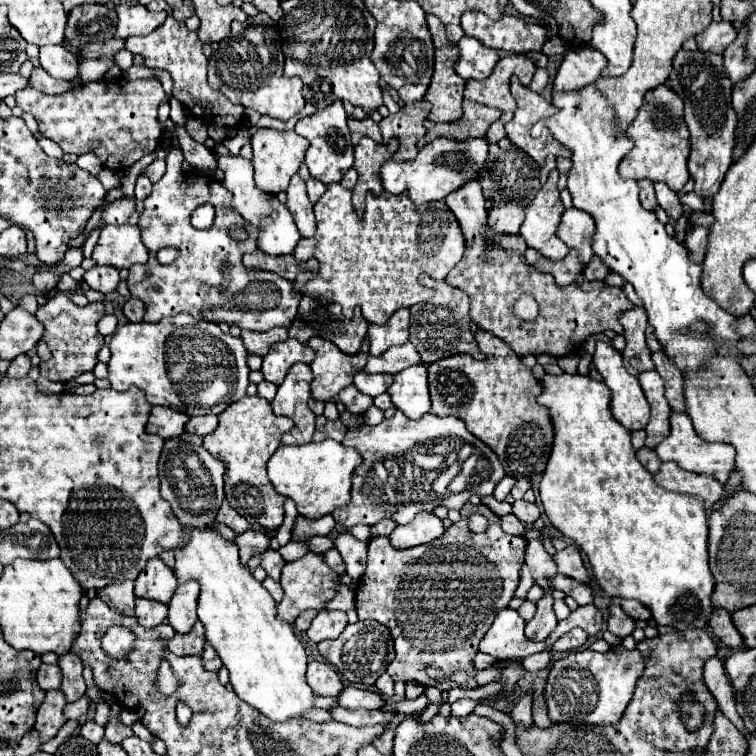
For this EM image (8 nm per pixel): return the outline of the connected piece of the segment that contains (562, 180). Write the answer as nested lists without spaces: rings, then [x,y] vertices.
[[[557,157],[557,169],[559,169],[559,189],[563,191],[565,185],[567,185],[567,175],[569,175],[569,169],[571,169],[571,159]]]

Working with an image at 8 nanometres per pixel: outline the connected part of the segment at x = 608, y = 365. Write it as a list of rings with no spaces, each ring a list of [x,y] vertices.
[[[597,341],[593,363],[605,385],[611,389],[611,413],[629,431],[643,429],[649,421],[649,403],[635,375],[627,373],[621,353],[611,345]]]

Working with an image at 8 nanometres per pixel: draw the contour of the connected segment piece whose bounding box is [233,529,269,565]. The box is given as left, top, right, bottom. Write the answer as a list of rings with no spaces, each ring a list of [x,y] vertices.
[[[247,529],[245,533],[239,533],[235,535],[233,543],[239,547],[239,555],[241,555],[241,563],[247,565],[249,557],[259,553],[259,551],[265,551],[269,547],[269,537],[259,533],[259,531],[253,531],[253,529]]]

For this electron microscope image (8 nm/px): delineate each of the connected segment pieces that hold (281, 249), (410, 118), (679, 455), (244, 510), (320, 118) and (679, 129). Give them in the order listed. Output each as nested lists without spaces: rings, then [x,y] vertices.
[[[219,155],[217,157],[217,167],[223,171],[223,187],[231,191],[233,201],[231,207],[237,211],[247,223],[251,223],[257,229],[257,247],[265,251],[267,255],[287,255],[293,253],[297,247],[301,235],[297,231],[297,225],[289,213],[289,209],[275,197],[269,195],[253,183],[253,165],[249,159],[243,155]]]
[[[407,103],[395,115],[381,119],[379,127],[383,133],[383,143],[389,143],[391,137],[399,139],[399,149],[393,155],[395,161],[407,161],[417,155],[417,139],[421,139],[427,129],[423,121],[431,111],[431,103]]]
[[[673,411],[671,413],[671,433],[665,441],[661,441],[655,447],[655,453],[659,455],[661,461],[675,461],[679,467],[693,471],[693,473],[701,473],[701,475],[709,475],[713,479],[717,479],[719,483],[725,483],[729,473],[733,471],[733,463],[735,463],[735,449],[731,445],[725,443],[707,443],[703,439],[699,439],[695,435],[695,429],[691,425],[691,419],[685,411]]]
[[[245,395],[231,403],[221,415],[213,433],[203,437],[203,447],[225,463],[225,499],[251,525],[259,523],[267,529],[277,529],[283,523],[285,495],[279,495],[267,477],[267,459],[281,445],[283,433],[293,427],[291,419],[275,415],[271,403],[259,395]]]
[[[337,99],[335,103],[317,109],[313,115],[303,117],[297,121],[295,131],[309,139],[309,149],[305,155],[305,163],[309,167],[311,177],[323,181],[323,183],[335,183],[341,181],[343,173],[353,165],[353,145],[351,145],[351,135],[349,135],[349,127],[347,127],[347,115],[343,111],[341,101]]]
[[[659,85],[645,93],[639,115],[627,129],[627,137],[633,141],[633,149],[619,163],[619,175],[623,179],[647,177],[651,181],[663,181],[677,193],[685,187],[689,181],[687,159],[691,153],[691,143],[683,119],[683,99],[673,89]]]

